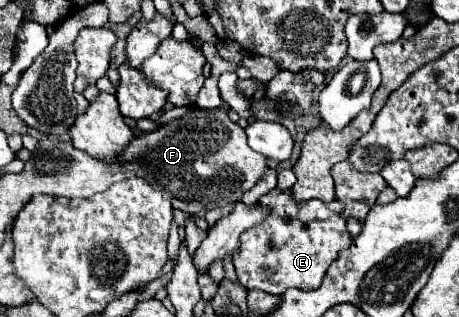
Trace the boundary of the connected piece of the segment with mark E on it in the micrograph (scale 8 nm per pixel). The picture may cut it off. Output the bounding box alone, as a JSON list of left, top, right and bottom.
[232,188,352,296]

